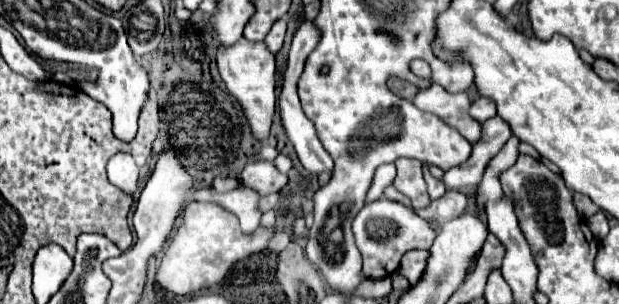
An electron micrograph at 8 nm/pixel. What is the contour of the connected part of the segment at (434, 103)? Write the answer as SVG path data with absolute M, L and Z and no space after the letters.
M432 84L428 90L420 90L414 98L412 104L420 108L422 112L436 114L442 122L452 124L464 138L468 140L478 140L480 136L480 126L476 120L468 116L468 96L464 94L448 94L444 88L438 84Z

